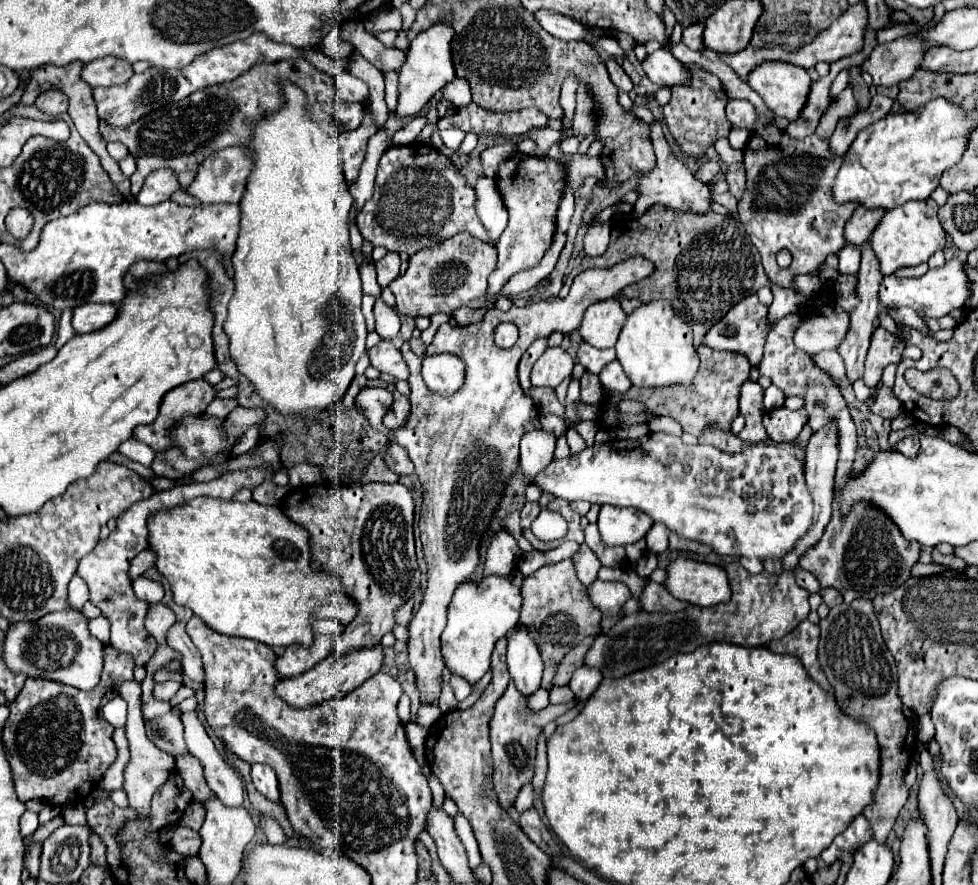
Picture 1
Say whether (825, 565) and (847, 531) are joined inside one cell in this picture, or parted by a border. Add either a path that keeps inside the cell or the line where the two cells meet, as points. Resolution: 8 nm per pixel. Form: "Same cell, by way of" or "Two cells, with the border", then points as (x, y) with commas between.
Same cell, by way of (838, 551)

